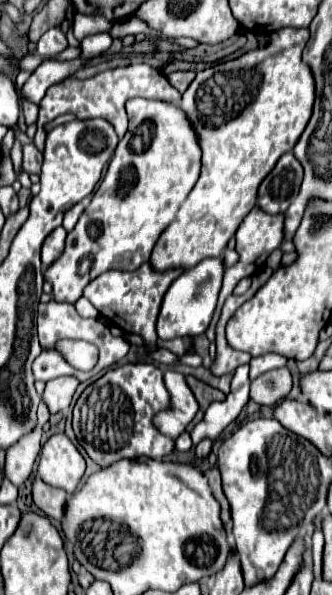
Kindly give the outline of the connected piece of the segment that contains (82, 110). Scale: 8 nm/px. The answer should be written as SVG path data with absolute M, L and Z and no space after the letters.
M137 63L137 65L127 65L121 69L109 69L103 71L91 79L85 81L77 81L77 79L65 79L53 87L49 87L47 95L41 101L41 109L39 109L39 121L37 121L37 135L35 135L35 147L39 151L43 151L45 145L45 131L43 125L59 115L65 113L73 113L77 119L107 119L109 123L113 123L115 133L119 137L123 137L127 133L127 113L125 113L125 101L131 97L145 97L145 99L161 99L161 101L171 101L171 103L179 103L181 101L181 93L177 89L173 89L169 85L169 81L165 79L165 75L160 70L153 69L145 63Z

